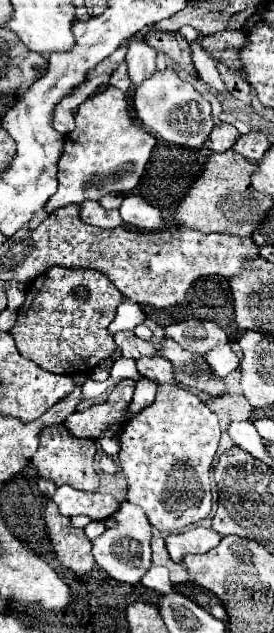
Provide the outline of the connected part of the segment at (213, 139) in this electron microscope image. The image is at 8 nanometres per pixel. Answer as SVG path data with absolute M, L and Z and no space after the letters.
M218 124L212 134L210 134L210 150L212 152L226 152L230 150L234 144L236 144L236 138L238 138L238 130L232 126L232 124Z

